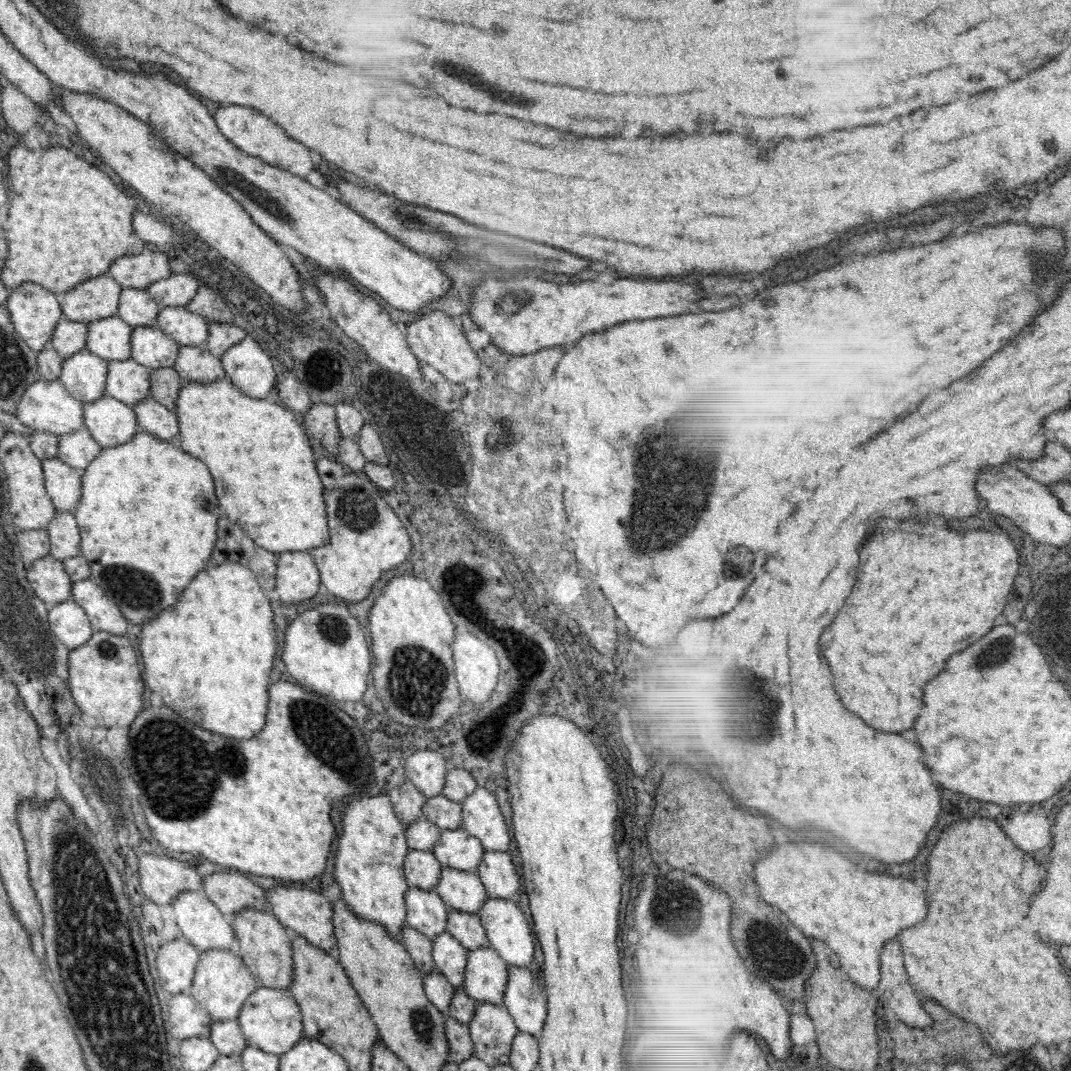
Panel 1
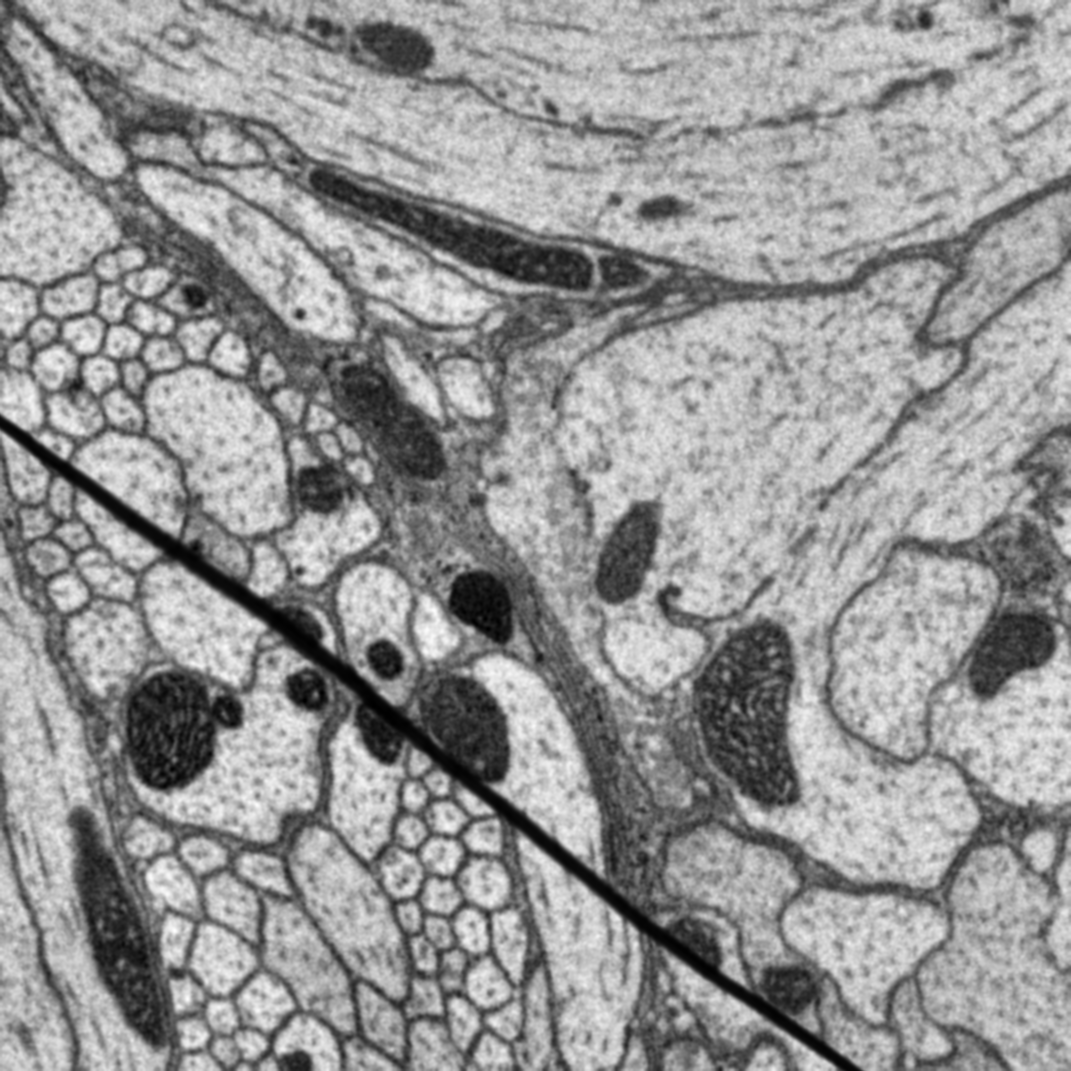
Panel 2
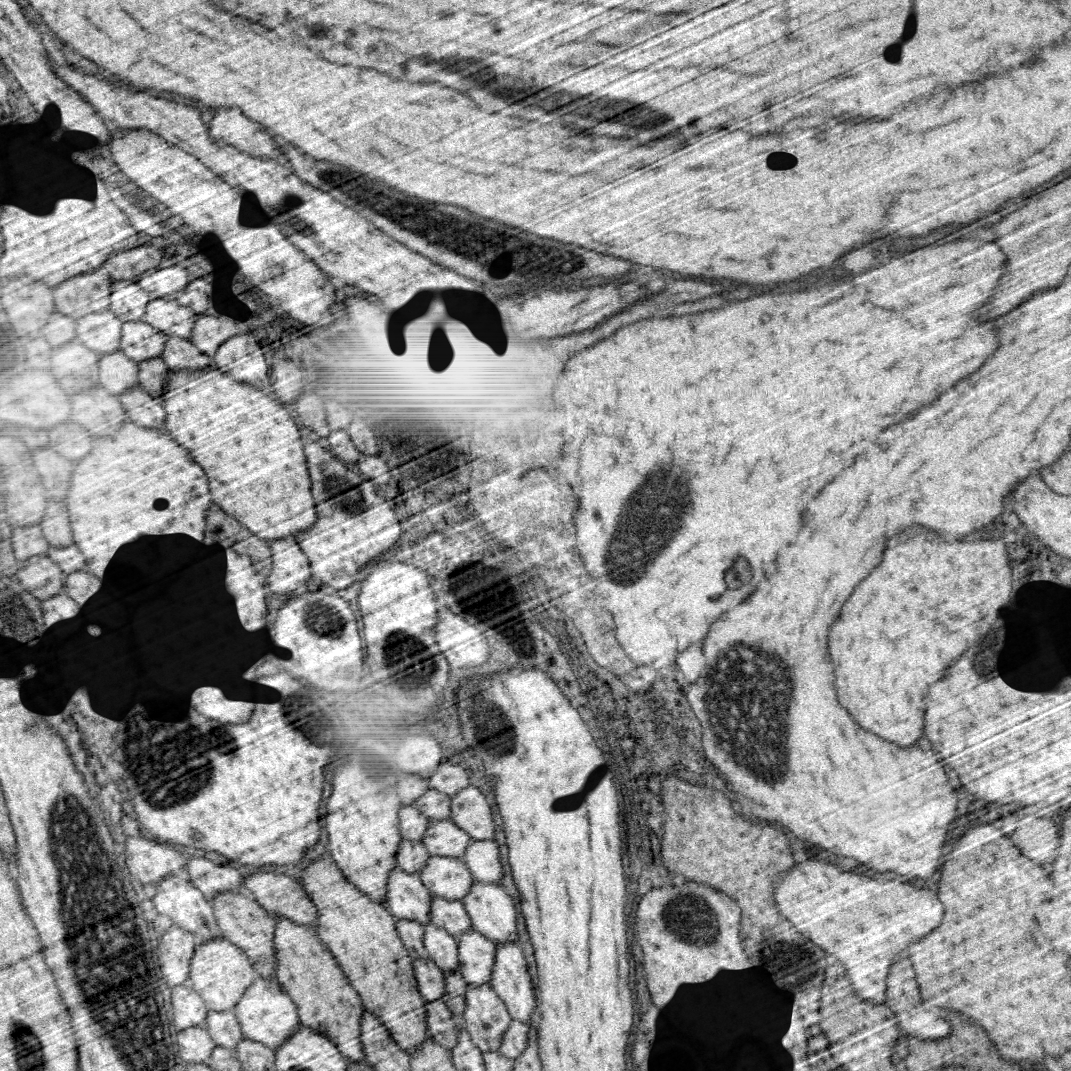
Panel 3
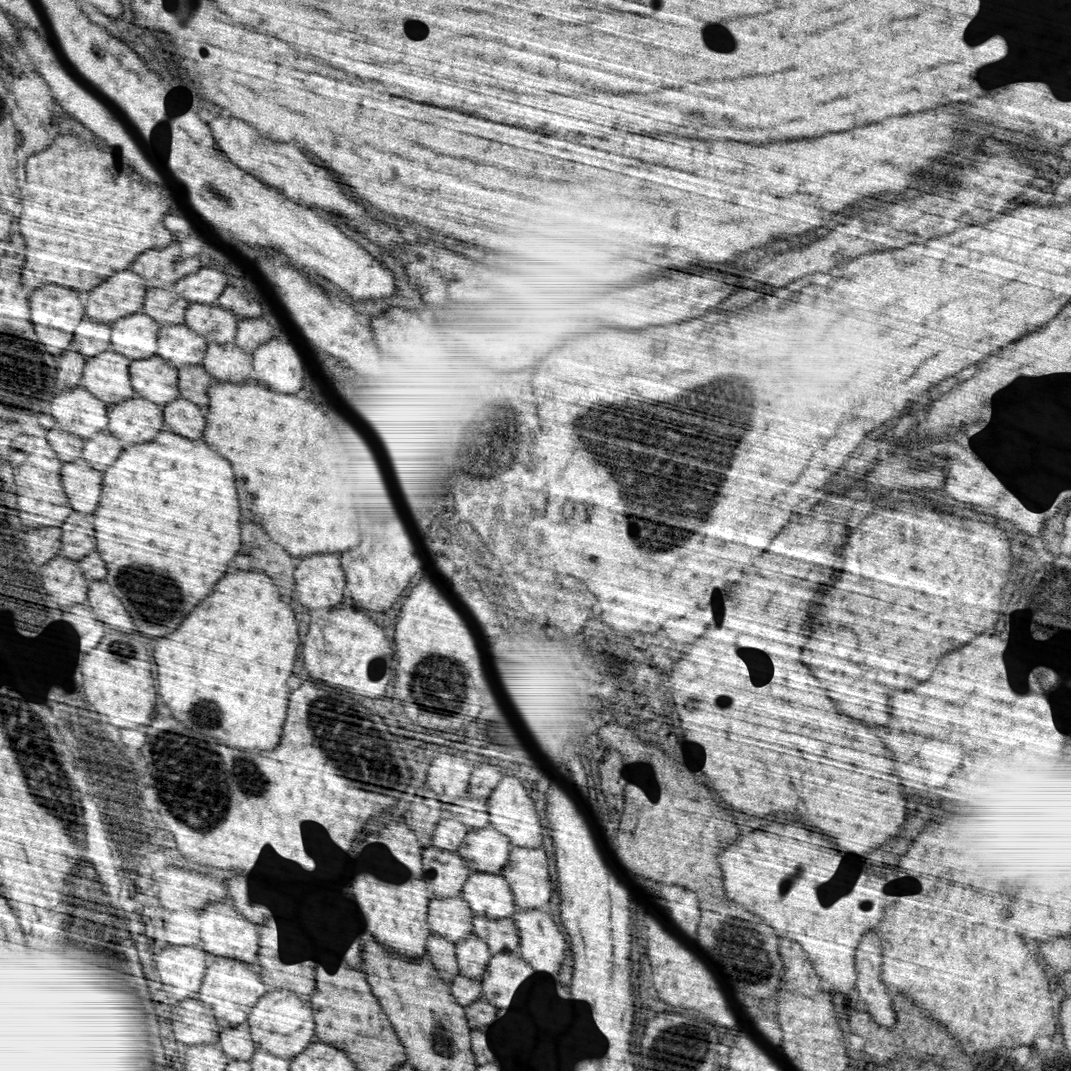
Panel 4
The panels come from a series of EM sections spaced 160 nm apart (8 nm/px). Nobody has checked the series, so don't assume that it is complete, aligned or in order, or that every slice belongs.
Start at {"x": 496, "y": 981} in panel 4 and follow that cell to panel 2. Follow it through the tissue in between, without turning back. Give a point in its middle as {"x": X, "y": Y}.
{"x": 471, "y": 927}

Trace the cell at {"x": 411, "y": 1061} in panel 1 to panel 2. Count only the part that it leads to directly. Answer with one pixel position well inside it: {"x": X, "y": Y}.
{"x": 360, "y": 922}

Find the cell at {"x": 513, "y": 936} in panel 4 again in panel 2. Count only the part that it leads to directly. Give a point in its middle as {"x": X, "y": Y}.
{"x": 440, "y": 897}

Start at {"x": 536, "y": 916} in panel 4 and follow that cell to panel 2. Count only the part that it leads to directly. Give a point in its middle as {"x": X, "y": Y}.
{"x": 485, "y": 881}

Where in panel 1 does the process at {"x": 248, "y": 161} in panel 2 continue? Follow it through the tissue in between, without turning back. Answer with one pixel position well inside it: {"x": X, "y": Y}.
{"x": 252, "y": 132}

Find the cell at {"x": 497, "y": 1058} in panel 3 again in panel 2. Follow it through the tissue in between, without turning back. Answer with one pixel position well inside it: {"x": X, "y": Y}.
{"x": 495, "y": 1058}

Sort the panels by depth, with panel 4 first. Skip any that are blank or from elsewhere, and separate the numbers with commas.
4, 1, 3, 2

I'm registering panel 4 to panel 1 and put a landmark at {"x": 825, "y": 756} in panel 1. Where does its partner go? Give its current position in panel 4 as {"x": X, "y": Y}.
{"x": 814, "y": 764}

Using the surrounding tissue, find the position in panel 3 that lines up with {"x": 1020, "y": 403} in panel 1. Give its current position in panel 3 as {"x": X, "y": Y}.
{"x": 1020, "y": 403}

